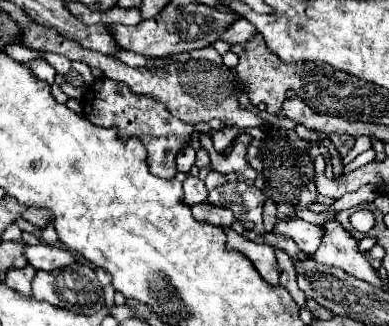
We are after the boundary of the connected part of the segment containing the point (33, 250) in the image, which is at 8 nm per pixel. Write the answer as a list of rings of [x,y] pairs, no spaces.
[[[39,243],[39,245],[33,245],[33,247],[27,245],[27,261],[35,269],[53,271],[53,269],[61,269],[61,267],[75,263],[75,255],[69,249],[63,249],[63,247]]]

